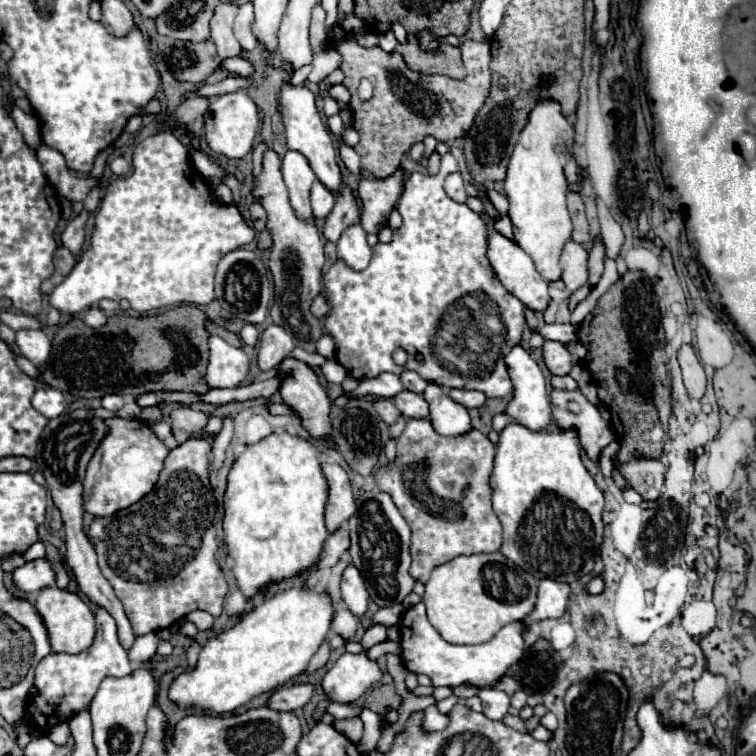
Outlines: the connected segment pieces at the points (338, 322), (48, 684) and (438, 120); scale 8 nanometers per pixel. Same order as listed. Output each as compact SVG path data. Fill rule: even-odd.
M446 153L436 175L412 173L404 183L404 191L398 201L402 225L394 231L392 241L376 243L372 248L372 261L362 271L350 269L340 259L330 267L324 275L324 295L332 309L324 319L324 327L336 343L336 361L356 381L378 377L384 371L400 375L404 369L412 369L422 375L422 379L438 383L440 387L476 389L486 397L506 397L514 387L508 377L504 357L510 353L510 347L516 347L522 341L524 305L508 293L502 283L498 285L498 277L486 257L488 227L482 217L444 193L442 181L454 171L458 171L458 163L452 153ZM490 315L500 317L504 329L488 329L486 319ZM398 347L408 353L408 363L404 367L392 361L392 351ZM416 353L424 357L422 363L416 361Z
M96 607L94 611L96 619L96 637L94 643L78 653L78 655L68 655L68 653L50 653L46 655L38 667L36 667L36 689L38 695L30 699L28 705L28 721L32 721L40 731L48 731L52 725L60 721L72 719L78 711L90 705L92 697L98 691L98 685L106 677L124 677L132 673L132 665L128 659L128 653L120 645L116 637L116 621L104 607Z
M340 25L334 27L334 47L342 55L340 69L344 73L342 85L350 91L350 109L352 109L352 127L360 133L360 143L354 147L356 153L362 157L362 167L372 173L378 179L384 179L392 175L402 155L410 149L410 145L422 141L426 135L432 135L436 141L454 141L458 137L464 137L470 129L478 109L488 97L490 91L490 43L488 41L464 41L460 45L462 49L462 61L468 71L464 77L466 81L454 81L454 87L470 87L470 101L468 97L460 97L460 93L454 93L456 97L448 99L444 95L444 89L436 83L434 77L422 75L412 71L400 53L386 53L378 45L376 47L362 47L358 45L356 37L346 33ZM360 79L368 79L374 87L374 97L370 101L360 101L356 95L356 87Z

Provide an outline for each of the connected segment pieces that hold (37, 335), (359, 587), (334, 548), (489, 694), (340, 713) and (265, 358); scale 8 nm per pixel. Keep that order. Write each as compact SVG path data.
M22 329L16 333L16 345L18 345L20 353L36 365L38 371L46 369L46 363L48 363L50 351L52 351L52 343L44 331Z
M348 565L342 573L342 601L346 603L346 607L356 615L364 615L366 605L368 605L368 591L366 591L366 583L360 575L360 571L354 565Z
M340 527L340 529L334 531L332 535L328 535L328 539L326 539L326 543L324 543L322 557L320 557L316 569L336 565L336 561L340 559L340 555L342 555L344 551L348 551L348 547L350 547L350 535L348 535L348 529Z
M496 687L480 689L478 697L482 699L484 715L488 719L502 719L508 713L508 709L510 709L510 697L504 691L496 689Z
M330 703L330 705L328 705L328 713L330 713L334 719L352 719L352 717L358 717L358 715L362 713L362 707L360 707L360 705Z
M268 325L260 337L260 347L258 347L260 371L276 369L282 363L282 359L288 357L292 349L294 349L294 343L290 335L278 325Z

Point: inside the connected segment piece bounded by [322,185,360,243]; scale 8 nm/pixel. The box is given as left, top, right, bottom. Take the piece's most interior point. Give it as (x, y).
(346, 212)

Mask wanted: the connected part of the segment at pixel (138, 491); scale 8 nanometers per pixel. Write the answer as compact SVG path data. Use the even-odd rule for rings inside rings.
M106 419L108 435L100 443L92 461L88 463L84 479L84 509L96 517L110 517L120 509L130 507L150 493L158 481L168 449L152 433L148 425L138 419Z

